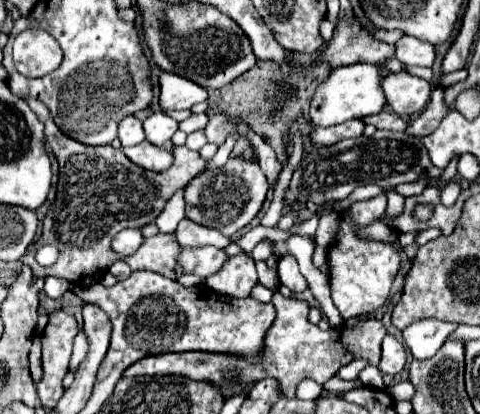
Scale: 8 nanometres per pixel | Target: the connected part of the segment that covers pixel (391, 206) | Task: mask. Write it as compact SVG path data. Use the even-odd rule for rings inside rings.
M391 187L391 189L385 189L385 195L387 195L387 213L393 213L393 211L399 211L401 213L401 209L403 209L403 197Z

